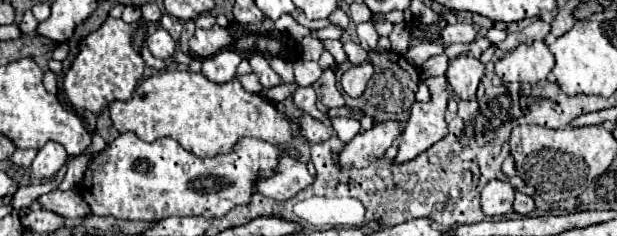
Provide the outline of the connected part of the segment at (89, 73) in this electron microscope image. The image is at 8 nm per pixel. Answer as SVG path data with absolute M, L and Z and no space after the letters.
M108 17L94 33L84 37L80 41L80 51L64 75L64 93L68 101L76 109L86 109L92 113L98 113L104 109L110 101L128 101L142 77L145 63L140 53L132 49L132 33L138 25L152 25L160 27L160 23L148 23L148 21L136 21L136 23L124 23L122 19Z

